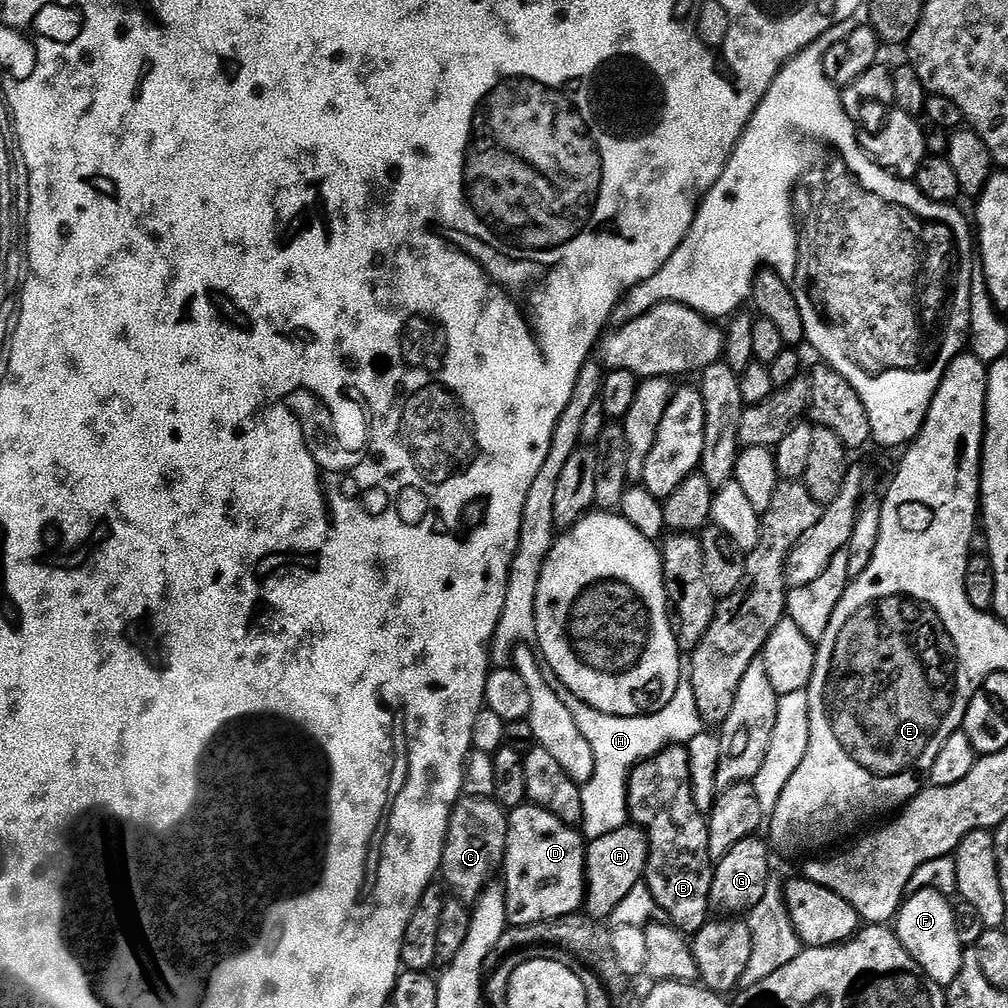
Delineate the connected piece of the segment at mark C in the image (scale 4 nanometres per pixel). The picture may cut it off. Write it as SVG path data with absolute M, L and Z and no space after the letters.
M461 795L448 819L448 833L441 856L442 880L453 888L455 895L465 902L475 902L486 885L497 875L504 862L508 837L508 812L495 799L484 796Z

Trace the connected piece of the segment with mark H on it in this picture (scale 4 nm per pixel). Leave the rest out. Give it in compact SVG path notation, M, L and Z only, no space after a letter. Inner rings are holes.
M681 682L668 705L662 710L651 712L649 716L611 716L594 710L566 687L561 687L559 694L578 730L582 730L582 738L590 742L590 750L594 752L594 774L580 790L582 832L589 841L593 841L629 823L628 776L633 768L643 760L658 755L663 748L686 746L699 732L705 731L706 725L698 714L694 690L688 682Z

